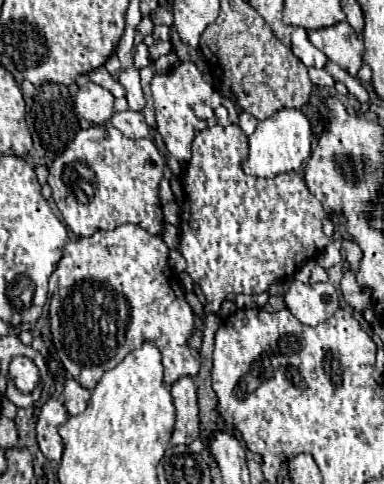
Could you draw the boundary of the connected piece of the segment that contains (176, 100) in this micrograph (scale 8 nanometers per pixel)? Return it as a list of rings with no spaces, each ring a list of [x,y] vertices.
[[[186,61],[186,63],[180,63],[178,67],[166,71],[166,73],[156,73],[154,79],[152,79],[152,95],[154,95],[154,107],[156,107],[156,125],[158,125],[158,131],[160,135],[164,137],[164,143],[168,147],[168,151],[178,159],[178,161],[188,161],[190,159],[190,145],[194,141],[194,133],[202,131],[208,127],[206,121],[200,121],[196,115],[194,115],[194,105],[196,103],[208,103],[212,109],[216,107],[222,107],[222,105],[228,105],[230,111],[228,111],[228,119],[216,119],[218,125],[232,125],[236,123],[238,115],[234,111],[234,107],[230,105],[230,101],[226,101],[224,97],[220,97],[202,77],[202,73],[196,69],[194,63]]]

